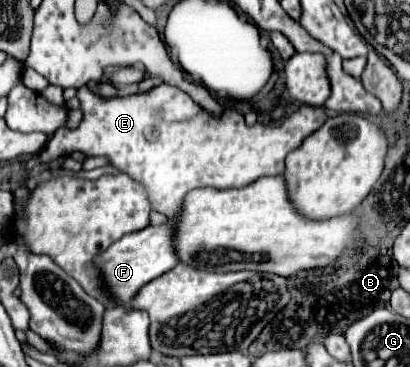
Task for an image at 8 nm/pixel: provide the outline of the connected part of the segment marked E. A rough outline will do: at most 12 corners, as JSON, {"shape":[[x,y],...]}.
{"shape":[[157,85],[77,93],[83,121],[26,163],[107,155],[171,217],[195,187],[281,175],[325,123],[211,117]]}

